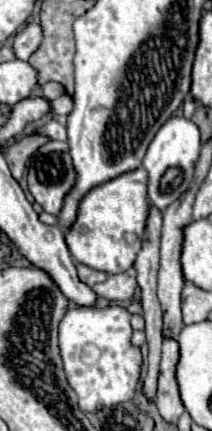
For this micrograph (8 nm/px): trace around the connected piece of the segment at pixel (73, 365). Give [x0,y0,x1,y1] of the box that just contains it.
[60,306,142,414]

